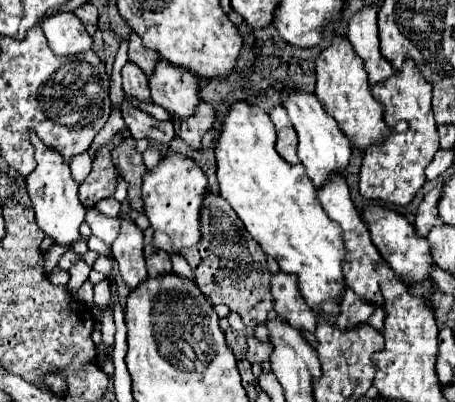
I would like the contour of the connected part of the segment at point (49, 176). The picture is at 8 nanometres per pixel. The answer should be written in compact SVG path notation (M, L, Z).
M30 131L30 141L34 145L36 169L26 177L26 183L28 183L28 193L32 199L36 223L48 237L54 237L58 245L72 245L80 237L78 227L84 223L86 217L86 209L78 199L78 183L72 179L70 167L62 159L62 155L58 155L58 151L46 147L38 139L38 135L34 135L34 131Z

